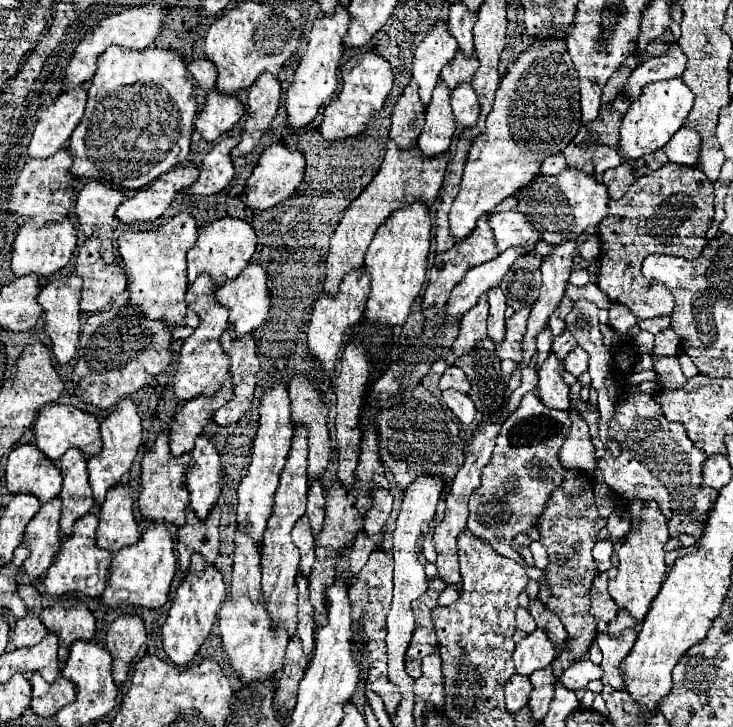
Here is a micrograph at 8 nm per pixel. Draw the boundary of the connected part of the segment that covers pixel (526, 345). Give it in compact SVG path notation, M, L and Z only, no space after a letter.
M567 241L559 247L555 247L555 253L551 253L551 257L545 257L543 263L541 263L541 273L543 273L543 285L541 285L541 291L539 291L539 299L535 301L533 309L531 309L531 315L529 315L529 321L527 321L527 333L523 337L523 361L517 363L517 369L513 371L511 379L509 379L509 385L507 385L507 391L505 391L505 403L503 403L503 409L507 407L507 401L511 397L511 393L521 385L521 371L529 365L531 357L537 353L537 335L547 327L547 321L551 317L551 313L557 309L559 301L563 299L563 293L565 293L565 285L567 285L567 279L571 275L571 265L573 265L573 253L575 253L575 241Z

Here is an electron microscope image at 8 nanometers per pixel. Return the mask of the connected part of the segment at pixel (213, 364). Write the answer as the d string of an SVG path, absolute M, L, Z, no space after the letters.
M201 273L189 285L185 301L187 301L187 305L191 305L193 311L199 313L201 323L193 331L193 335L183 341L183 347L179 353L179 363L177 363L177 369L173 373L171 385L173 385L173 391L179 399L193 399L199 395L217 393L219 387L223 385L225 377L229 375L231 361L229 361L229 355L221 347L221 335L229 323L229 309L215 301L215 283L213 283L211 275L207 275L207 273Z

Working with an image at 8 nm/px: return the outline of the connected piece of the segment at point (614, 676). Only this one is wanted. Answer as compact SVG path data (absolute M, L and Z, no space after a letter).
M623 629L621 635L617 635L617 637L607 637L605 633L597 635L597 645L603 651L603 661L601 661L603 685L611 685L619 691L625 689L625 675L621 673L619 665L631 651L635 639L637 639L635 629Z

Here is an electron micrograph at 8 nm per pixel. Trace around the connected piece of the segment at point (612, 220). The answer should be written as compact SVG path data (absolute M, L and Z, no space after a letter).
M667 163L661 169L639 177L629 191L619 201L609 201L611 215L607 221L599 225L599 241L601 241L601 255L599 255L599 273L597 273L597 287L615 303L623 303L631 309L631 313L643 321L651 317L671 315L673 313L673 299L665 285L645 279L641 275L641 263L649 253L663 253L663 255L679 255L683 259L699 257L701 249L705 247L705 233L713 221L713 185L703 177L703 171L697 167L675 165Z

